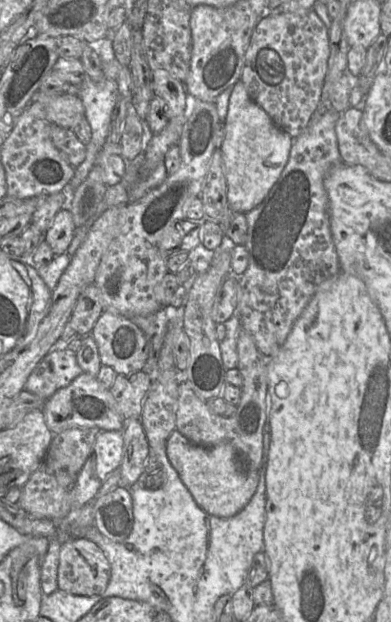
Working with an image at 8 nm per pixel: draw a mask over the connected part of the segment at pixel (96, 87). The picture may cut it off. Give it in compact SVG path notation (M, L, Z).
M117 60L111 61L109 64L104 64L102 65L102 70L104 73L104 78L102 81L94 82L85 76L85 79L80 86L79 98L84 105L85 118L90 125L92 138L89 144L86 145L86 158L83 163L75 168L75 175L70 182L70 185L74 188L74 193L75 190L85 181L85 179L87 179L89 173L96 166L100 152L102 151L107 136L110 132L112 114L118 100L120 99L116 80L121 67L122 65Z

